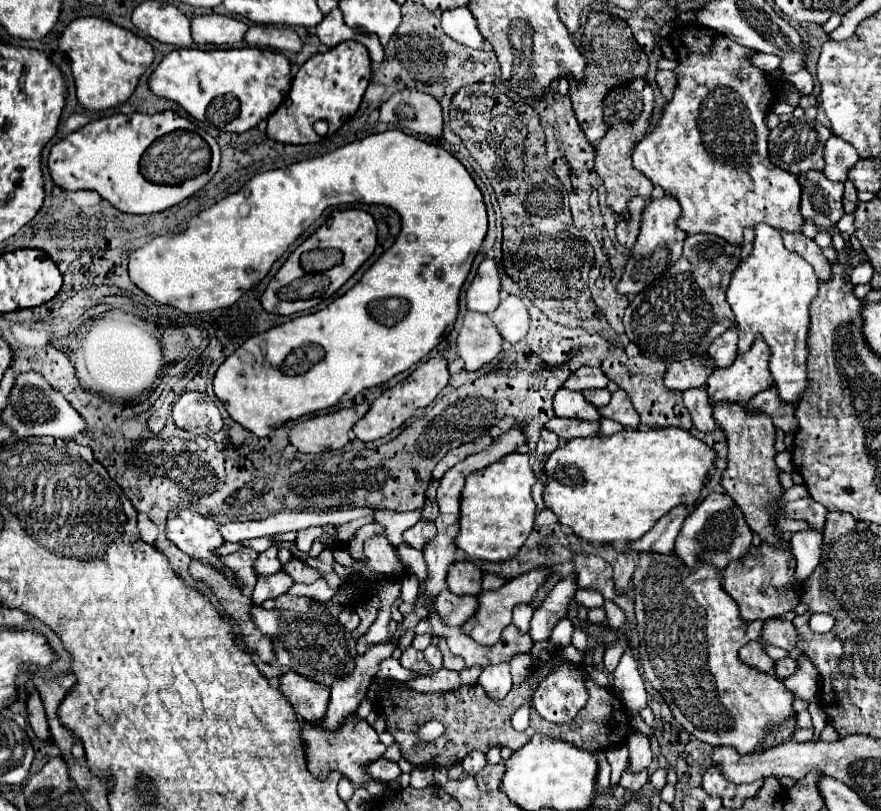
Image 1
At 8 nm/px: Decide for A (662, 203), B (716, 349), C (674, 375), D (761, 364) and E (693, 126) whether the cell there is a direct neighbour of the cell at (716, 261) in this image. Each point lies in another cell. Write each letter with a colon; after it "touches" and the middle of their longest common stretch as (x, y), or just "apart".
A: touches (647, 284)
B: touches (719, 335)
C: touches (686, 358)
D: apart
E: touches (715, 235)

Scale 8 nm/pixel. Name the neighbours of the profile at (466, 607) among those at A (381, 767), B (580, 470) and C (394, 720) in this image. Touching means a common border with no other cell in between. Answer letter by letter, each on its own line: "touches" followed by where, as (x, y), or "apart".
A: apart
B: apart
C: apart

